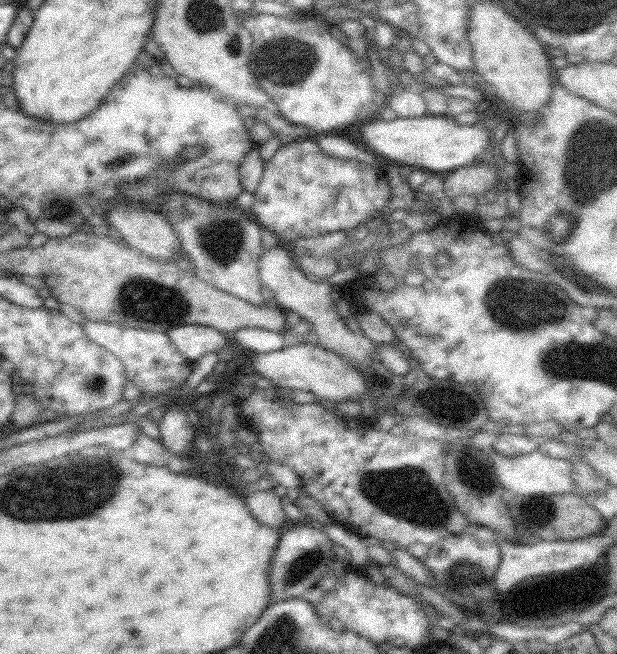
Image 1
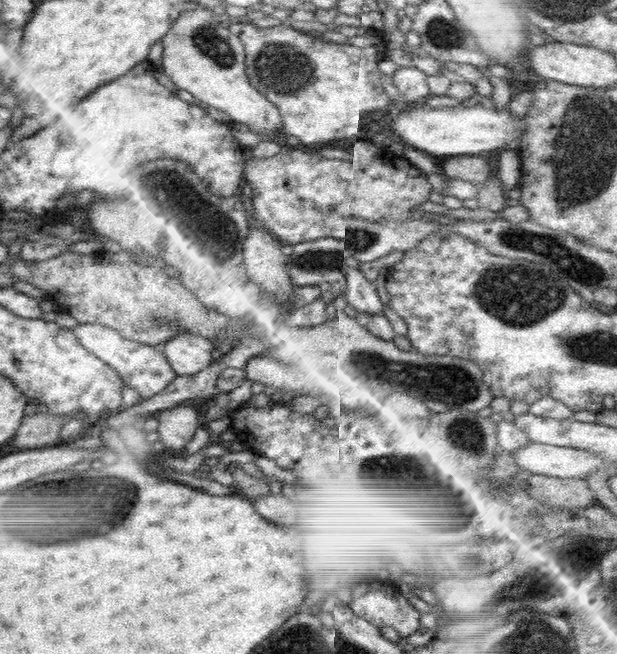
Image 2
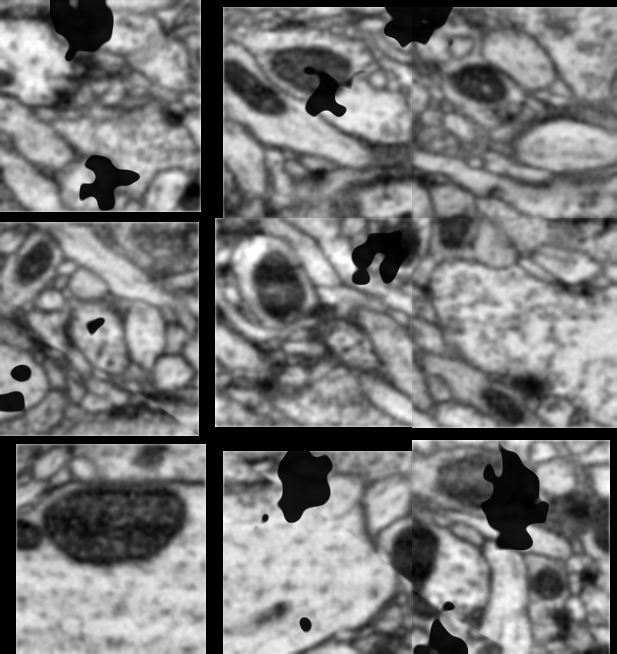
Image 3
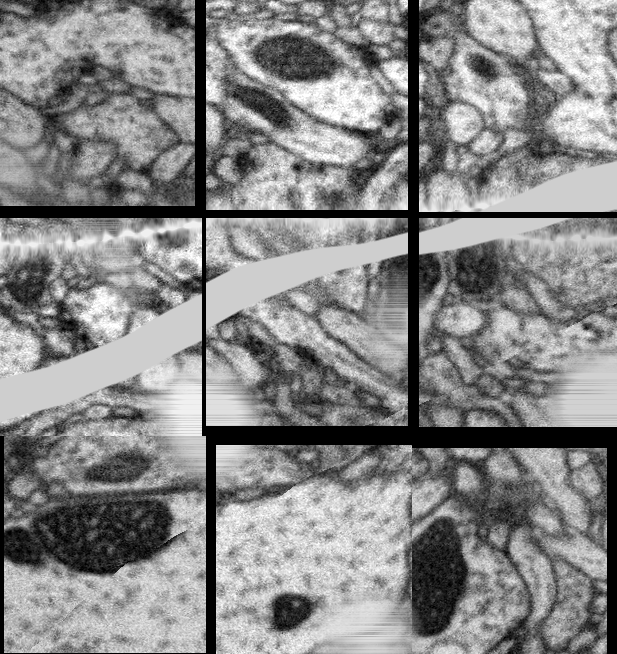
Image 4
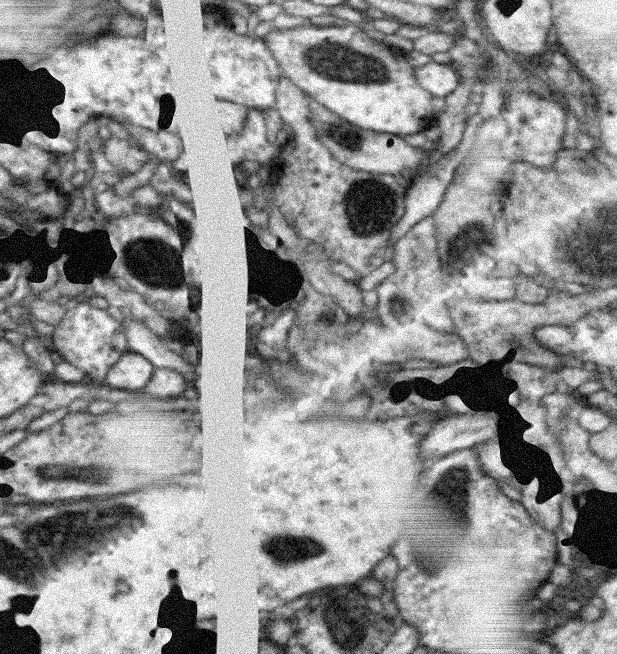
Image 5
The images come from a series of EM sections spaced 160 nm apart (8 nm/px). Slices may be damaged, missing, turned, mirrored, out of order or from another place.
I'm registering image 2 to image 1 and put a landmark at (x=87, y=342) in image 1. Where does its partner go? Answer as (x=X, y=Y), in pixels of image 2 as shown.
(x=92, y=359)

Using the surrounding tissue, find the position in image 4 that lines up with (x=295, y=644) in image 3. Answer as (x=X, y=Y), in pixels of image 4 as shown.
(x=300, y=648)

